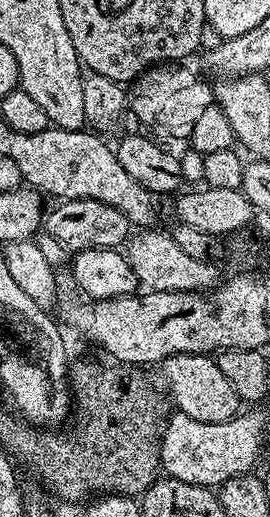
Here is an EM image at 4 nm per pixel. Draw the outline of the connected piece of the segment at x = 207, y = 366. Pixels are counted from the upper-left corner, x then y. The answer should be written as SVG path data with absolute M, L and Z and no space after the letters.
M179 353L178 355L174 355L173 357L168 357L165 361L159 362L158 370L160 369L160 377L159 380L162 382L164 380L163 388L166 390L168 388L167 396L170 398L172 396L172 401L176 404L175 408L179 410L181 413L185 413L186 415L190 415L190 419L198 419L202 423L222 423L223 421L231 421L233 417L236 416L237 413L241 412L242 409L242 402L240 400L240 396L238 395L238 391L234 391L234 386L226 380L226 375L222 375L222 371L218 368L218 363L216 362L215 356L212 355L205 355L202 353Z

